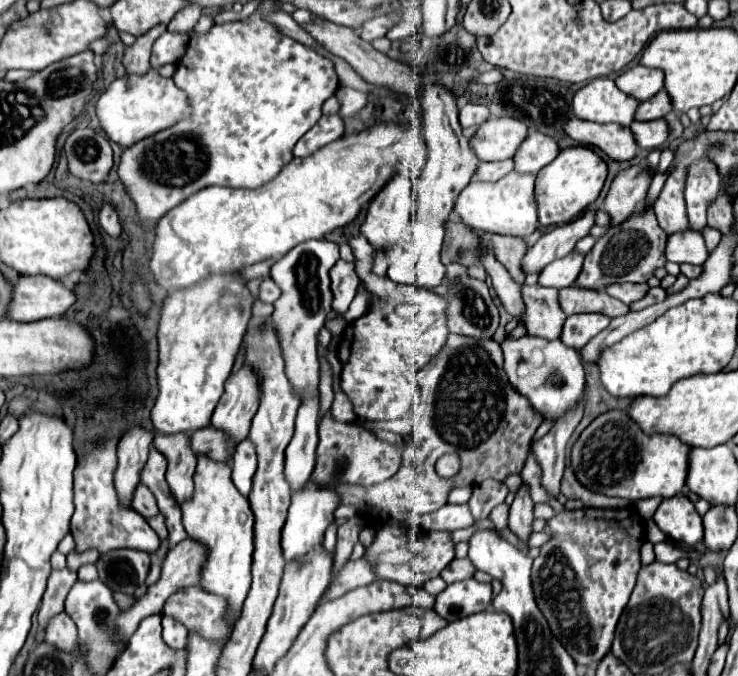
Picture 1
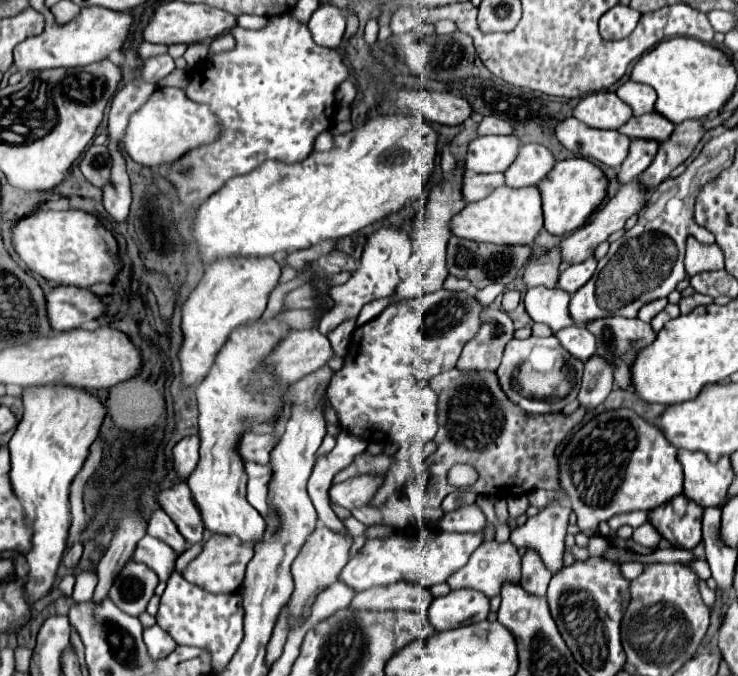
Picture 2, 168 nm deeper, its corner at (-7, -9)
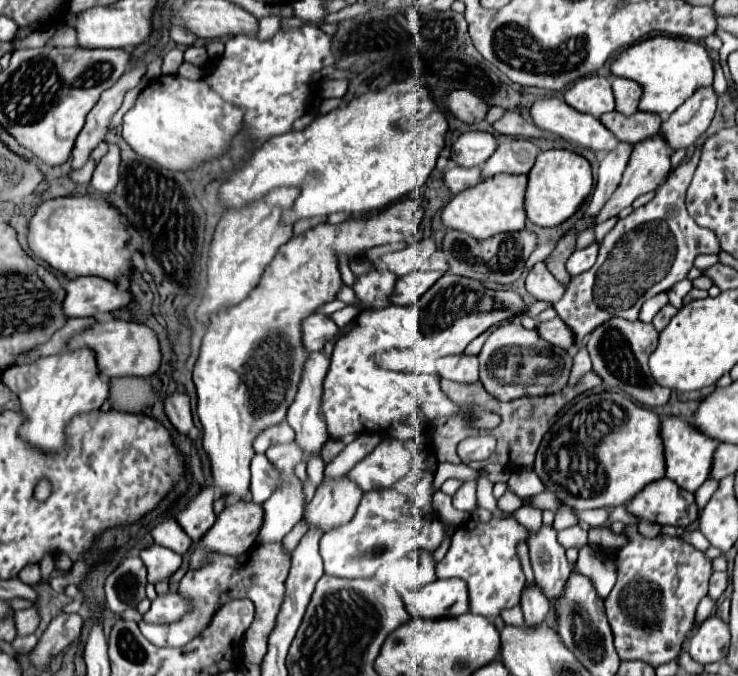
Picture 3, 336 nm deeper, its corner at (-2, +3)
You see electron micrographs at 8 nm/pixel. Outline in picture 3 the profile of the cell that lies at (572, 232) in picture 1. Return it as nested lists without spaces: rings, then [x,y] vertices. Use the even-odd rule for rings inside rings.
[[[662,134],[650,136],[650,138],[642,140],[642,142],[638,142],[638,144],[632,148],[632,154],[630,154],[630,160],[628,160],[628,166],[626,166],[626,170],[624,170],[624,176],[622,176],[620,186],[616,188],[616,192],[612,194],[612,198],[606,202],[606,206],[604,206],[602,212],[598,214],[596,224],[598,224],[598,222],[604,222],[604,220],[608,220],[608,218],[612,218],[612,216],[616,216],[622,208],[630,206],[638,196],[656,190],[656,188],[666,180],[666,176],[668,176],[670,170],[672,170],[672,164],[670,164],[670,156],[672,156],[672,154],[674,154],[674,148],[670,148],[670,146],[666,144],[666,140],[662,138]]]

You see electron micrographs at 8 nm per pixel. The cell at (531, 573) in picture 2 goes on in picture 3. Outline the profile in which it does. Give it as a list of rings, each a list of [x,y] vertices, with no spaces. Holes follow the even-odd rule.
[[[532,586],[532,588],[526,588],[522,592],[522,610],[524,610],[524,618],[526,618],[526,624],[528,626],[540,626],[550,610],[550,604],[546,600],[546,596],[542,594],[542,590],[538,586]]]

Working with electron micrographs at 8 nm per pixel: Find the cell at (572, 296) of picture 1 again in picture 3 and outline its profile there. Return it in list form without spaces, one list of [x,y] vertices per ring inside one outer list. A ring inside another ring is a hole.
[[[612,318],[610,322],[598,326],[586,342],[586,348],[592,358],[594,372],[614,388],[624,390],[628,396],[632,396],[636,402],[644,406],[664,406],[670,400],[672,390],[662,388],[648,376],[648,358],[652,348],[656,348],[658,332],[652,328],[652,324],[642,324],[640,320],[628,322],[622,318]]]

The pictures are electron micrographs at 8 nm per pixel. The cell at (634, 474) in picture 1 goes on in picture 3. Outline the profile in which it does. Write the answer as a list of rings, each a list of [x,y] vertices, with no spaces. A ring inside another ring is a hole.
[[[618,392],[590,394],[572,404],[558,420],[550,424],[550,430],[536,452],[534,472],[546,490],[554,492],[576,510],[622,506],[630,502],[646,484],[664,476],[664,446],[658,436],[658,426],[660,418],[654,412]]]

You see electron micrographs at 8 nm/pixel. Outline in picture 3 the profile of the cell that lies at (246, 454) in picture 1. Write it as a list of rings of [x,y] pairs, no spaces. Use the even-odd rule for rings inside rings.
[[[256,454],[252,458],[250,470],[250,496],[256,504],[262,504],[268,500],[268,496],[274,494],[274,484],[278,484],[278,472],[274,472],[274,466],[264,454]]]

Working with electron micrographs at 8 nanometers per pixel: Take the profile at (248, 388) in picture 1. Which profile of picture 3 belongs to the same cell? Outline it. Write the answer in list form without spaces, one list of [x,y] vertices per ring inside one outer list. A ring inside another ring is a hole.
[[[312,314],[302,322],[304,332],[304,348],[308,352],[322,350],[326,342],[338,338],[340,328],[334,324],[334,320],[326,314]]]

